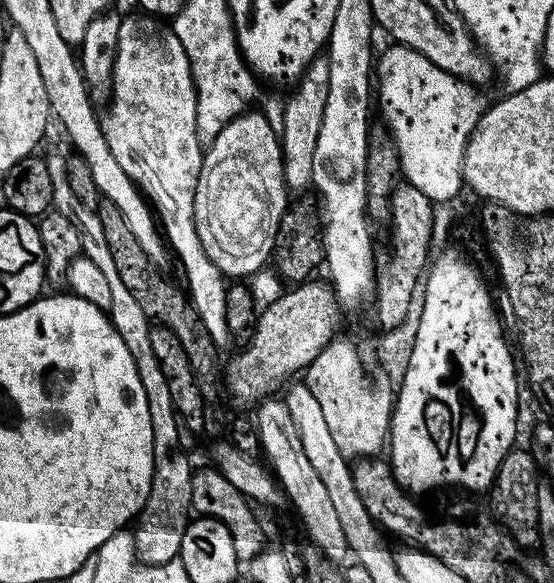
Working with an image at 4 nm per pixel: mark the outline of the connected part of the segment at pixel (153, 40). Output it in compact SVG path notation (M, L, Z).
M140 16L121 17L117 58L113 68L113 91L111 104L108 106L109 118L106 116L103 121L103 145L105 141L114 163L153 200L153 205L161 216L161 225L165 228L165 237L169 240L170 247L177 252L177 257L189 276L187 293L193 306L197 308L199 319L203 319L203 327L207 327L215 344L225 347L231 341L225 314L227 281L217 270L215 263L211 263L207 251L203 251L203 243L195 227L195 187L201 170L203 146L197 138L195 127L197 92L193 86L191 63L187 59L187 51L183 51L183 43L179 43L172 27L156 16Z

